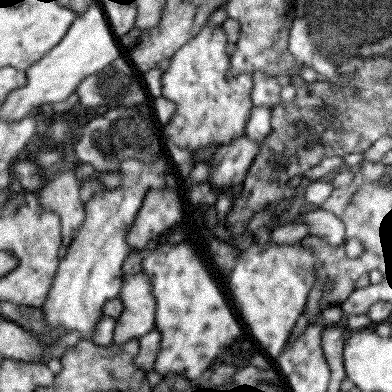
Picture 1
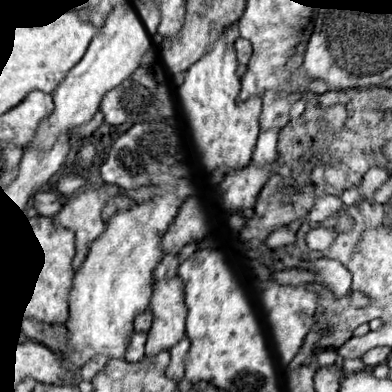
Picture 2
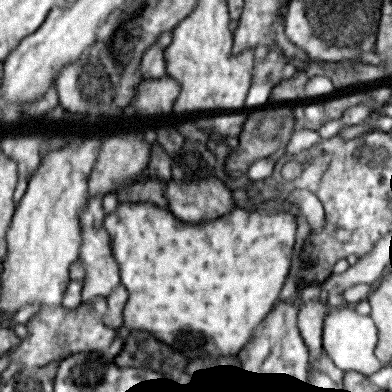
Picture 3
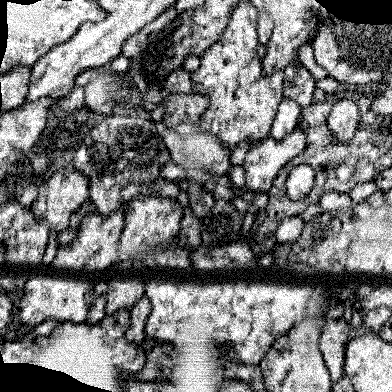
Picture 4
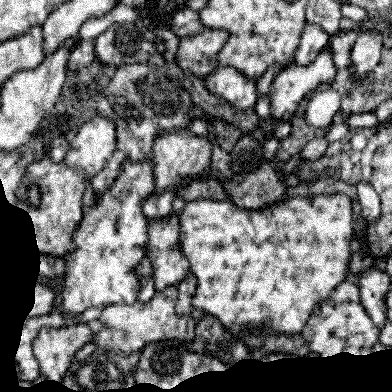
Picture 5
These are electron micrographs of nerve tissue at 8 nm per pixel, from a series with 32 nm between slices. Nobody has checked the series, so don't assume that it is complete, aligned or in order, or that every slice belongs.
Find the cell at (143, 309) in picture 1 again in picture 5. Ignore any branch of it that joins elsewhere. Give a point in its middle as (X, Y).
(171, 267)

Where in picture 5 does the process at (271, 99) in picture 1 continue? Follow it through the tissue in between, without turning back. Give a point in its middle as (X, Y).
(324, 11)

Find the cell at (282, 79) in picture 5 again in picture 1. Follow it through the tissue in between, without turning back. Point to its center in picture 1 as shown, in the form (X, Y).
(229, 166)

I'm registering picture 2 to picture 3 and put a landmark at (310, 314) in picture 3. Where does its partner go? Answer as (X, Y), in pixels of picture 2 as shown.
(326, 377)

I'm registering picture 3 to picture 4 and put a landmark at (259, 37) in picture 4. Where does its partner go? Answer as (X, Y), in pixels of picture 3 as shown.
(229, 13)

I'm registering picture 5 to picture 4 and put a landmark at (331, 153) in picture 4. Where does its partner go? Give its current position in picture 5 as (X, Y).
(357, 78)

